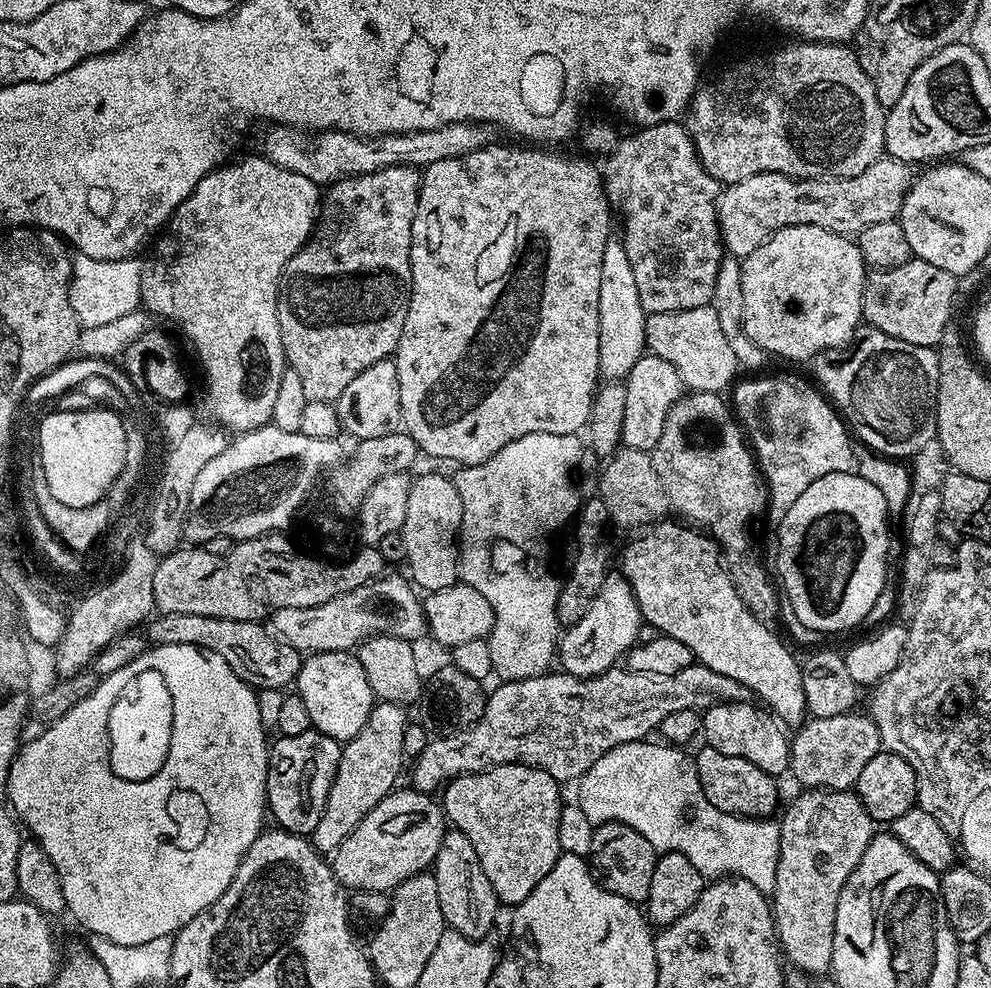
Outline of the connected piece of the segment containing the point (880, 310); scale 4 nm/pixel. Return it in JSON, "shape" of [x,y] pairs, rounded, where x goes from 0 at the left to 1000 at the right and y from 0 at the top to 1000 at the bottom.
{"shape":[[[921,261],[898,273],[880,273],[875,276],[871,323],[880,327],[877,329],[883,335],[898,338],[898,342],[939,352],[948,349],[951,338],[959,330],[960,324],[957,323],[961,320],[961,307],[964,306],[965,300],[967,301],[966,280],[960,279],[955,273],[947,273],[947,269],[938,269],[938,265]]]}

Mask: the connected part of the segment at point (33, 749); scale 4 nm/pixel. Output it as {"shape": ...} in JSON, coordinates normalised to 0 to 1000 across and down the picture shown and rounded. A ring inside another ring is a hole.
{"shape":[[[158,652],[150,655],[127,674],[115,678],[115,682],[104,685],[90,705],[83,706],[68,723],[53,728],[47,735],[49,737],[37,749],[17,760],[8,780],[7,809],[12,810],[11,821],[26,838],[28,833],[31,849],[40,853],[55,877],[65,902],[65,918],[70,924],[73,922],[74,929],[86,939],[86,944],[106,947],[111,949],[111,953],[119,953],[123,957],[139,957],[143,953],[151,953],[151,949],[174,947],[188,937],[192,929],[224,909],[244,868],[267,837],[272,760],[272,749],[266,746],[268,738],[264,723],[260,721],[260,703],[255,693],[232,678],[228,666],[220,666],[220,662],[196,654]]]}

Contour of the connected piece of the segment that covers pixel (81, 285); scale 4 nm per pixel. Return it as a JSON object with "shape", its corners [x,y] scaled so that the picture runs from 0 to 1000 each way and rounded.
{"shape":[[[74,258],[73,280],[69,286],[69,305],[82,330],[103,330],[115,326],[142,311],[144,266],[140,262],[124,264],[123,269],[114,269],[108,263],[96,263],[90,259]]]}

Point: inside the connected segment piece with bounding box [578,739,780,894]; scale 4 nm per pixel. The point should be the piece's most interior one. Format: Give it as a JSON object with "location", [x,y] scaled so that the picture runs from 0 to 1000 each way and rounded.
{"location":[660,798]}

